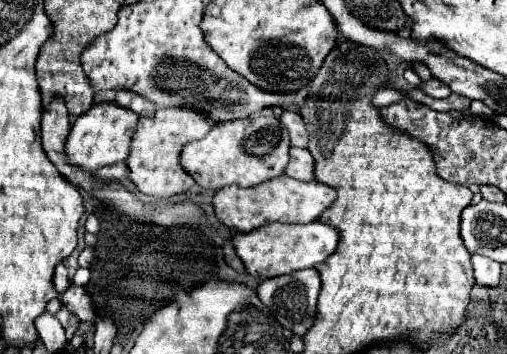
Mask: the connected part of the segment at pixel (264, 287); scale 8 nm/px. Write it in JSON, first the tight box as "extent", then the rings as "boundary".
{"extent":[258,268,320,336],"boundary":[[[304,268],[304,270],[298,270],[294,274],[268,278],[258,286],[258,298],[262,300],[262,304],[266,308],[270,308],[274,318],[284,328],[288,328],[290,332],[294,332],[298,336],[304,336],[306,330],[314,324],[318,292],[320,292],[320,276],[318,276],[318,272],[314,268]]]}

